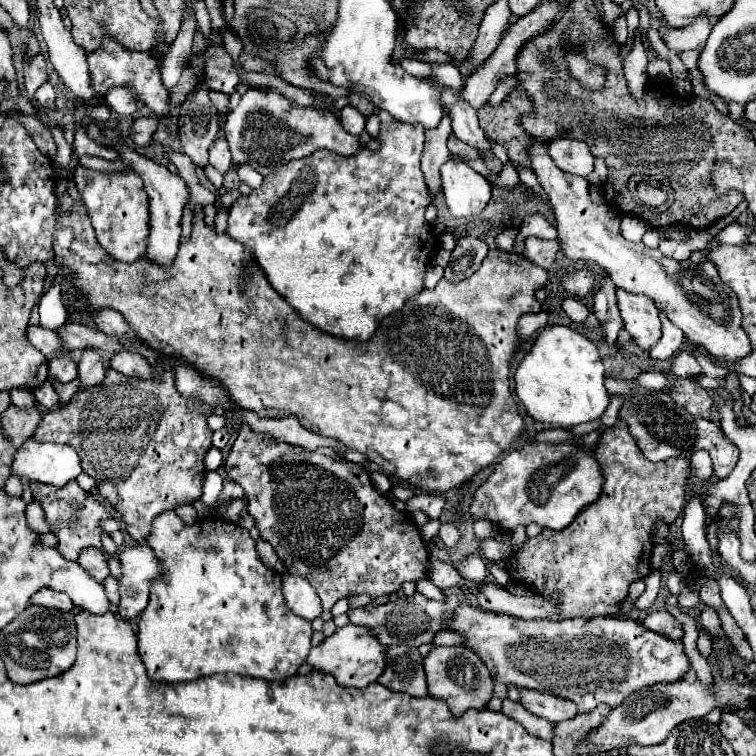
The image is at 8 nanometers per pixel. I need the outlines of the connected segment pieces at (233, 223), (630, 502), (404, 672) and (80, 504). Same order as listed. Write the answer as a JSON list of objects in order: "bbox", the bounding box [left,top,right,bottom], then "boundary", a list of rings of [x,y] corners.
[{"bbox":[228,112,438,344],"boundary":[[[378,112],[378,116],[380,116],[380,134],[378,134],[380,148],[376,152],[372,152],[368,148],[360,148],[354,156],[338,156],[336,152],[318,150],[318,152],[314,152],[314,156],[306,156],[306,160],[292,160],[290,164],[286,164],[286,168],[280,168],[278,172],[266,176],[260,188],[252,190],[248,196],[240,196],[230,206],[230,216],[228,216],[228,234],[234,240],[246,244],[254,252],[254,256],[256,256],[260,268],[264,270],[268,282],[272,284],[272,288],[298,312],[298,316],[304,322],[320,328],[322,332],[326,332],[330,336],[354,340],[358,344],[364,344],[370,340],[370,336],[376,332],[382,318],[386,318],[394,310],[400,310],[408,298],[412,298],[424,290],[424,276],[426,276],[428,260],[430,260],[432,252],[438,248],[438,238],[436,238],[432,226],[424,220],[426,206],[432,202],[428,184],[420,170],[420,156],[424,150],[424,128],[420,124],[410,126],[410,124],[396,122],[388,112]]]},{"bbox":[506,418,690,618],"boundary":[[[618,418],[616,426],[604,430],[594,454],[604,472],[602,496],[580,512],[568,528],[560,532],[542,530],[536,538],[526,538],[526,542],[506,560],[512,580],[528,588],[536,588],[536,594],[556,604],[562,618],[620,616],[620,604],[628,596],[628,586],[640,578],[646,578],[650,572],[654,520],[662,518],[664,522],[674,522],[686,504],[684,484],[690,476],[689,458],[679,456],[659,462],[646,460],[622,418]]]},{"bbox":[378,646,428,696],"boundary":[[[390,646],[388,664],[384,676],[378,682],[394,692],[406,692],[410,696],[428,696],[426,676],[422,668],[422,656],[412,646]]]},{"bbox":[32,482,110,560],"boundary":[[[32,482],[32,492],[34,492],[34,498],[40,500],[52,532],[58,536],[58,542],[60,542],[58,552],[62,556],[66,556],[68,560],[76,560],[80,550],[84,548],[102,548],[100,536],[104,532],[100,530],[100,520],[110,518],[102,502],[98,502],[92,494],[84,492],[78,484],[68,484],[66,488],[54,488],[54,486]]]}]

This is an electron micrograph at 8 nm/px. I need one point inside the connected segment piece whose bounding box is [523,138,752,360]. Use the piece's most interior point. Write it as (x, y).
(692, 295)

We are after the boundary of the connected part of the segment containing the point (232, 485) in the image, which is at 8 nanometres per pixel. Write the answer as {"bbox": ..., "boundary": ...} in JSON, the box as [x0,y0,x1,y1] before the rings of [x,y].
{"bbox":[217,480,244,502],"boundary":[[[224,480],[224,488],[222,488],[222,492],[220,492],[217,502],[220,500],[222,502],[230,502],[230,500],[236,500],[236,498],[244,498],[244,490],[242,490],[236,482]]]}

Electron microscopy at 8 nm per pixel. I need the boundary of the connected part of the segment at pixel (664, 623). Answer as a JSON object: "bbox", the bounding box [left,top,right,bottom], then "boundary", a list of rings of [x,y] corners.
{"bbox":[642,610,684,640],"boundary":[[[662,610],[662,612],[650,612],[646,618],[642,618],[642,626],[650,628],[656,634],[668,636],[672,640],[678,640],[684,634],[680,622],[670,612],[666,612],[666,610]]]}

